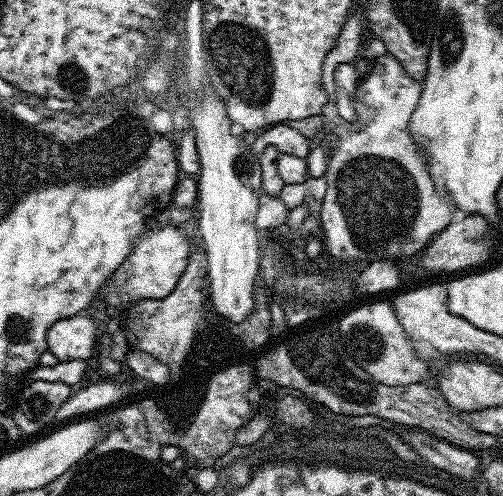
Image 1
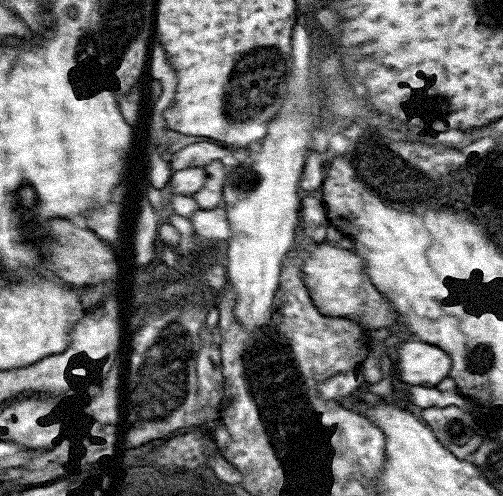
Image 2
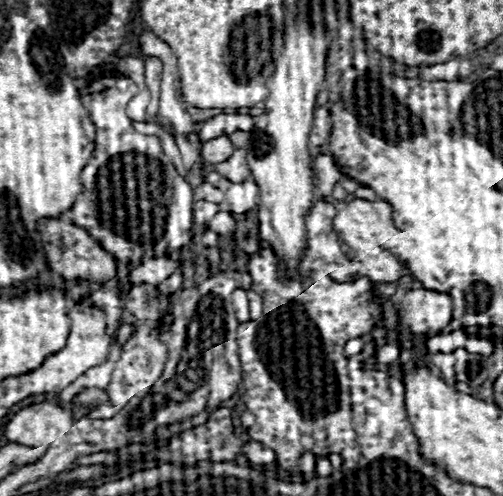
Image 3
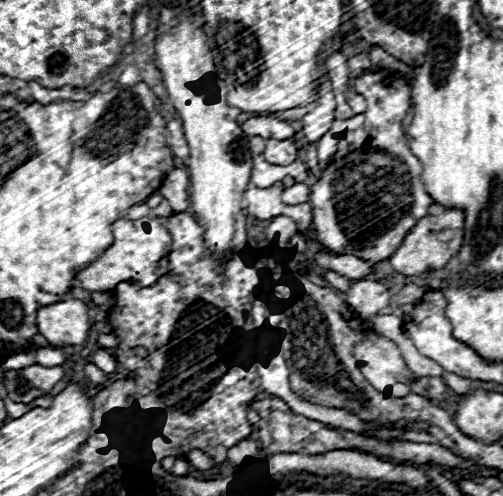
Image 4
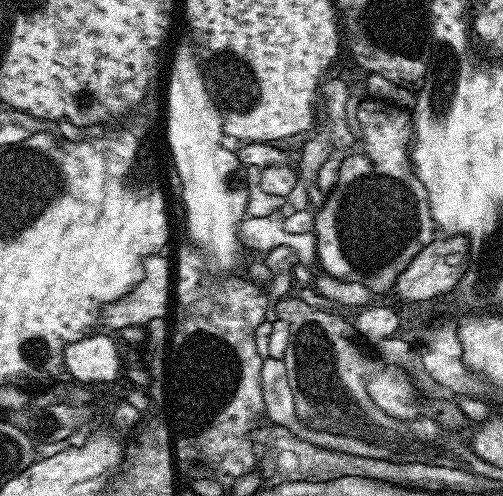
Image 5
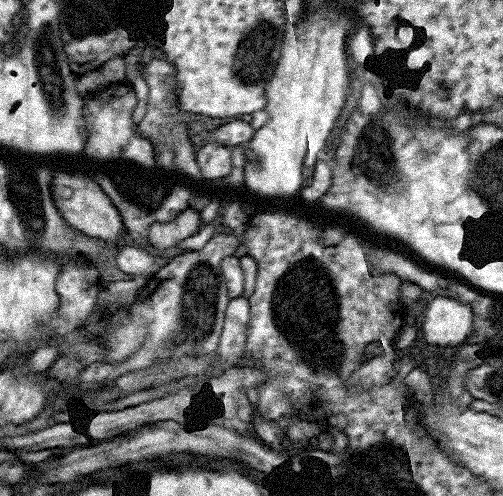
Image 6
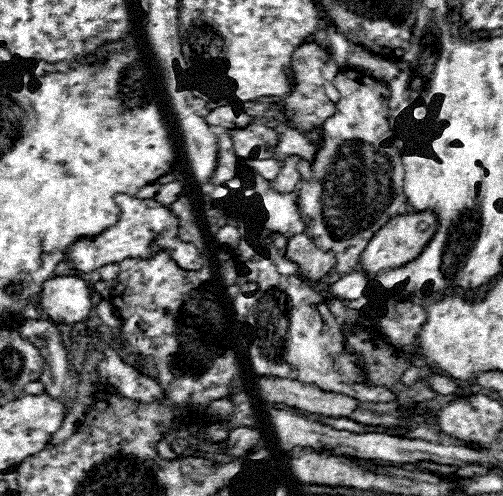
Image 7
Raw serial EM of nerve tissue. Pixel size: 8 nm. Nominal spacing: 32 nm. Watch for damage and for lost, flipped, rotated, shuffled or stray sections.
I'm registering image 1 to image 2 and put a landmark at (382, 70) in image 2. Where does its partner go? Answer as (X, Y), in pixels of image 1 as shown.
(121, 41)

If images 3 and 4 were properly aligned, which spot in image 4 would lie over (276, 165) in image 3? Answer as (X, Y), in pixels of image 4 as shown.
(225, 174)

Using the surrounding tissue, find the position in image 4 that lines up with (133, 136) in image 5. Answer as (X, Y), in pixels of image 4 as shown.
(100, 98)

